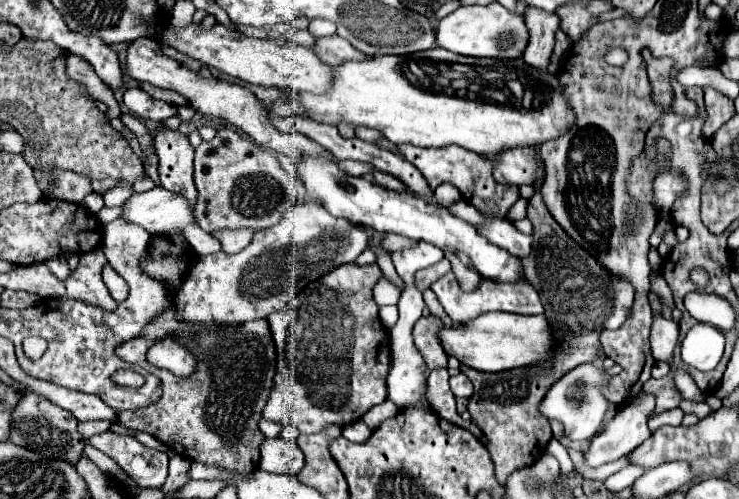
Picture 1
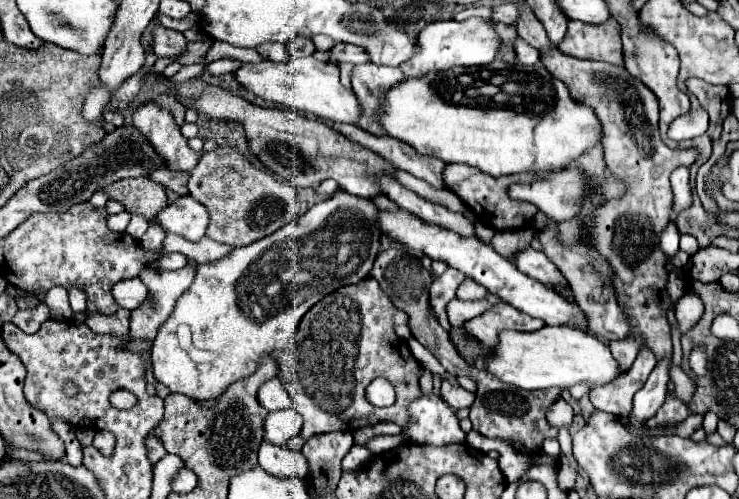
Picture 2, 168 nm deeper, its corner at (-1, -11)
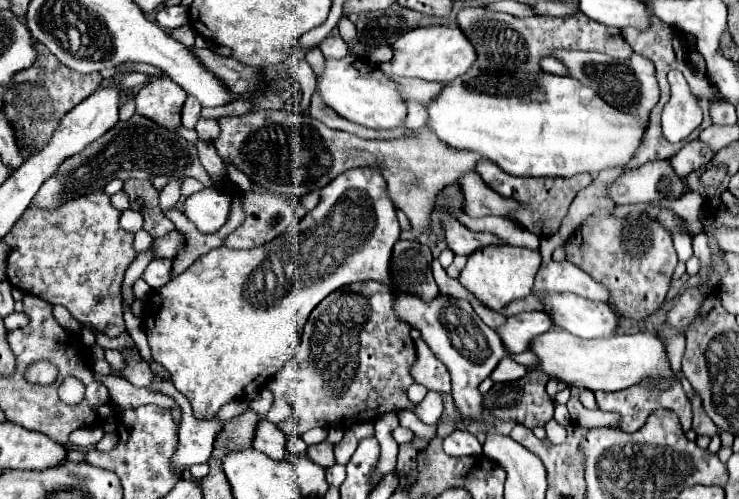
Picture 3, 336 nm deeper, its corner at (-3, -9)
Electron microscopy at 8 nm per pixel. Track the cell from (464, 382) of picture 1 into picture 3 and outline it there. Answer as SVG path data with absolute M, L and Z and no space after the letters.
M416 340L416 362L412 364L410 374L416 384L426 386L428 390L450 392L448 368L434 358L432 350L422 340Z

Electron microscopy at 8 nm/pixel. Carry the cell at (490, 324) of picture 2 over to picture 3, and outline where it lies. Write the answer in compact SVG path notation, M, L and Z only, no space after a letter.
M520 312L510 316L500 330L502 342L512 354L526 352L532 344L532 338L548 332L552 328L552 320L546 312Z

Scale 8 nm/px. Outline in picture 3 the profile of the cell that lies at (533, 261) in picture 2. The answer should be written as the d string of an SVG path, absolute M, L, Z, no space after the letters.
M550 262L548 266L540 268L532 286L532 294L562 294L570 292L594 302L608 302L610 292L604 284L596 282L590 274L574 266L572 262Z

